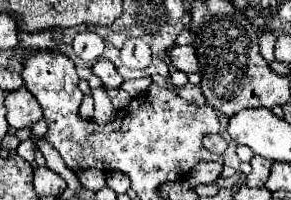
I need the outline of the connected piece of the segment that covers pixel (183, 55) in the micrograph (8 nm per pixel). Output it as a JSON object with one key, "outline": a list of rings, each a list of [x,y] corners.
{"outline":[[[175,45],[175,47],[171,47],[171,51],[167,55],[169,55],[169,61],[175,69],[185,71],[185,73],[197,73],[199,71],[199,63],[197,63],[195,51],[191,45]]]}

